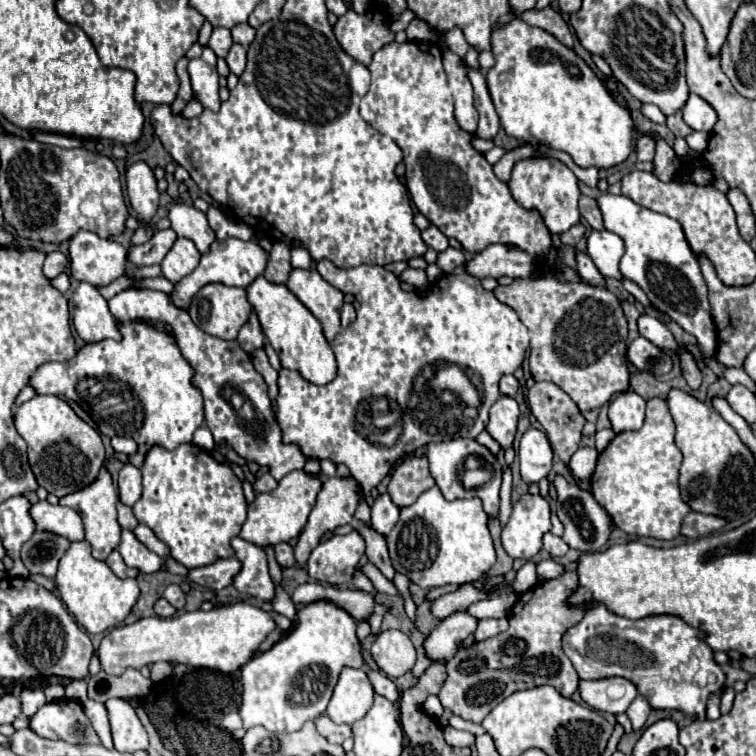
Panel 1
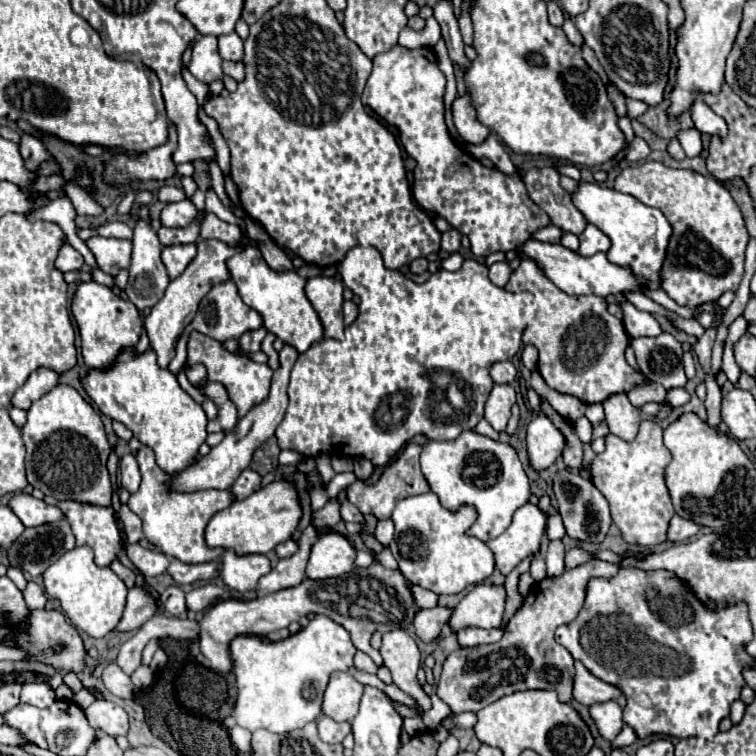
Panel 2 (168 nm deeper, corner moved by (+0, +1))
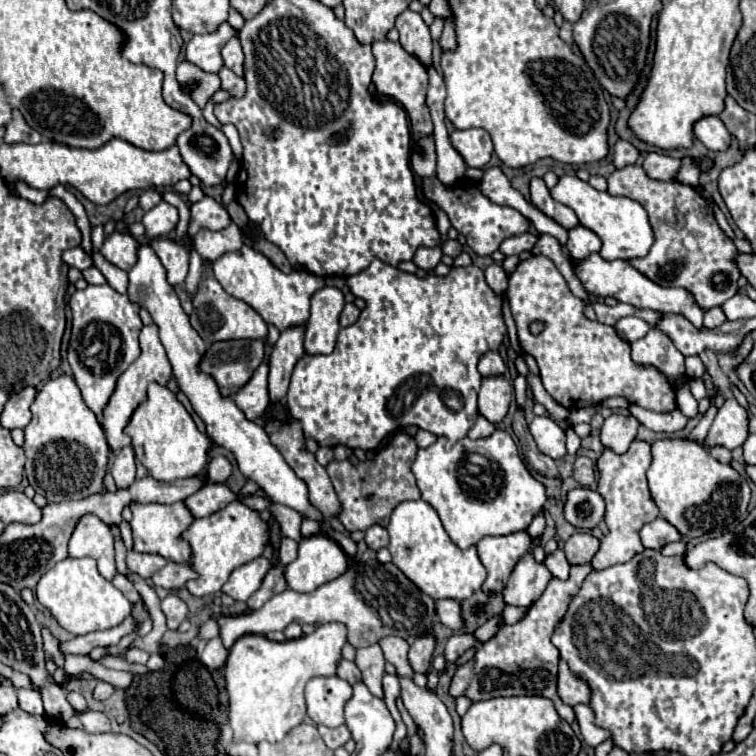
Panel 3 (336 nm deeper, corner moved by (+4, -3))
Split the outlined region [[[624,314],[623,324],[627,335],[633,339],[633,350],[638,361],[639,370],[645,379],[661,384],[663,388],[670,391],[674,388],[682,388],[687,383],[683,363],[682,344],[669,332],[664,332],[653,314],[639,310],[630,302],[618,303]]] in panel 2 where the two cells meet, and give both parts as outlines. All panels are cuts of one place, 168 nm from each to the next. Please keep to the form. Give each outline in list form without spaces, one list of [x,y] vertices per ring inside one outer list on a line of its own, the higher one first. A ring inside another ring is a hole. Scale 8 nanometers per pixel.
[[[630,302],[618,303],[624,314],[623,324],[627,335],[632,339],[653,337],[661,334],[660,324],[653,314],[639,310]]]
[[[669,332],[633,339],[633,350],[645,379],[661,384],[667,391],[687,383],[682,344]]]

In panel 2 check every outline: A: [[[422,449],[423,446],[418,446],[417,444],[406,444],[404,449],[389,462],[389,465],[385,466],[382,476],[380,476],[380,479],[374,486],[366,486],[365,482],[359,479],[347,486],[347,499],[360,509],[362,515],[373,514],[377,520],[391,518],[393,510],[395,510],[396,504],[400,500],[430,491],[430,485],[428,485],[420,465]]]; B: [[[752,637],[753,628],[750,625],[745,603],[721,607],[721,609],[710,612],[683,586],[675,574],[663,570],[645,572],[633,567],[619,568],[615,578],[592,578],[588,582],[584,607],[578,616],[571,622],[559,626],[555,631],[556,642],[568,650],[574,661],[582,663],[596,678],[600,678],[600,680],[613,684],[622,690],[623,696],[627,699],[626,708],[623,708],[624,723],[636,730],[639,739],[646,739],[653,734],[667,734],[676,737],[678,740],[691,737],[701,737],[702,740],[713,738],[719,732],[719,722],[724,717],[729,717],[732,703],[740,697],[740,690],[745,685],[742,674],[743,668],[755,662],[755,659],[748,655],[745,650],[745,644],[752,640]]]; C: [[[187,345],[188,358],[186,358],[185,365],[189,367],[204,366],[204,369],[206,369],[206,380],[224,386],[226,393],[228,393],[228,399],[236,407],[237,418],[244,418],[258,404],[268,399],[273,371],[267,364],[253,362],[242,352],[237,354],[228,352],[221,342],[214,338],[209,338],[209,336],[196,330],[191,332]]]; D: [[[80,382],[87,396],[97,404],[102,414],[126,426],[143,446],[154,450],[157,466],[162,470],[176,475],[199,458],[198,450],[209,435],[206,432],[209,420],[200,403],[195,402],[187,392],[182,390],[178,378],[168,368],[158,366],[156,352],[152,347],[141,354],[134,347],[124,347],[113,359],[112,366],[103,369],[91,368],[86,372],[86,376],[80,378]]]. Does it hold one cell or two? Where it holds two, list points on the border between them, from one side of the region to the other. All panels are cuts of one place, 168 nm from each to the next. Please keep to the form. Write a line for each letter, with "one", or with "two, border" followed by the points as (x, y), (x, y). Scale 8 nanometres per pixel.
A: one
B: one
C: one
D: one

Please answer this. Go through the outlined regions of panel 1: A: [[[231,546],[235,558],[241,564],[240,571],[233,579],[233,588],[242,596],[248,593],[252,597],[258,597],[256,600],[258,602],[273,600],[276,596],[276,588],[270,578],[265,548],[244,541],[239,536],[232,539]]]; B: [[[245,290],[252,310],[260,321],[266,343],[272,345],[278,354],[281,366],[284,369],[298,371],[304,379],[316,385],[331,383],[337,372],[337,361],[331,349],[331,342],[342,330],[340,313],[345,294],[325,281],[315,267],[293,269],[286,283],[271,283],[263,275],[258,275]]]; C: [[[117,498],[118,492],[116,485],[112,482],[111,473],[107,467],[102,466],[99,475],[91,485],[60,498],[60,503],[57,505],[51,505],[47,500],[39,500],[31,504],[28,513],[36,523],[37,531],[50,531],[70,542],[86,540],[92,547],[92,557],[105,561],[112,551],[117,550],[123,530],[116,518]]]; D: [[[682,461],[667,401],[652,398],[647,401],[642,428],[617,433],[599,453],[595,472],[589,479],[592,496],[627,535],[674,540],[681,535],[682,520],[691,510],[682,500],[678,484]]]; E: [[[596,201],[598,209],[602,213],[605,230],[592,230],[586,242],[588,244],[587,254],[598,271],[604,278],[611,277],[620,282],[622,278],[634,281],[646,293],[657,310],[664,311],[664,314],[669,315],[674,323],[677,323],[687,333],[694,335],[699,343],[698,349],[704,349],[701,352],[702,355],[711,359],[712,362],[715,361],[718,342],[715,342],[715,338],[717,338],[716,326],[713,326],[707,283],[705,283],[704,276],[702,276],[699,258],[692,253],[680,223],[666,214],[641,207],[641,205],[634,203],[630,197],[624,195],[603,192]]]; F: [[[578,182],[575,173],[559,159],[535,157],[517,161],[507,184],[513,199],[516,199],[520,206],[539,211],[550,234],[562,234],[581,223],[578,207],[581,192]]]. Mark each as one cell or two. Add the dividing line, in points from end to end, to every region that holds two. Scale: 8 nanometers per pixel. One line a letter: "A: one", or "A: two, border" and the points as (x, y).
A: one
B: two, border (285, 283), (287, 288), (321, 324), (323, 334), (330, 342)
C: two, border (58, 504), (69, 506), (79, 516), (83, 524), (85, 539)
D: one
E: two, border (605, 230), (613, 232), (623, 243), (623, 253), (618, 261), (618, 268), (623, 277)
F: one

